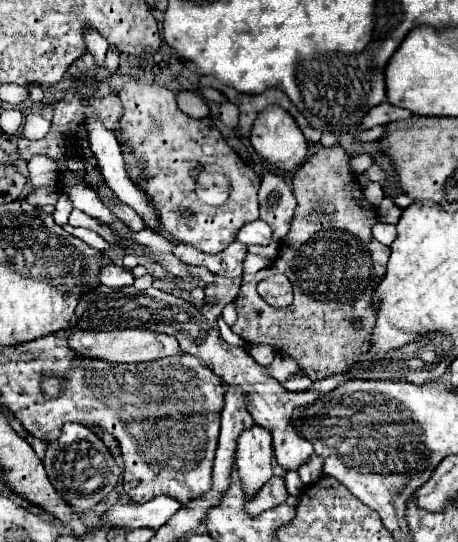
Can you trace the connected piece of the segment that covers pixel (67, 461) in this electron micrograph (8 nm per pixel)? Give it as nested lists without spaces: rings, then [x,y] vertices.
[[[73,422],[63,426],[61,436],[55,442],[49,442],[43,464],[53,488],[61,494],[61,498],[67,504],[83,510],[101,502],[119,482],[121,474],[119,466],[115,464],[103,442],[87,426]]]

